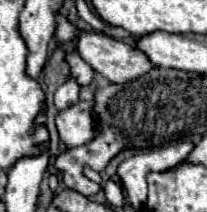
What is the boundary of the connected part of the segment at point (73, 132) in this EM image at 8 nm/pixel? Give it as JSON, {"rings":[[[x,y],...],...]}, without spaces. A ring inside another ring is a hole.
{"rings":[[[78,102],[76,106],[62,110],[56,116],[56,126],[60,138],[68,148],[82,146],[96,138],[96,120],[94,120],[94,104],[92,102]]]}

